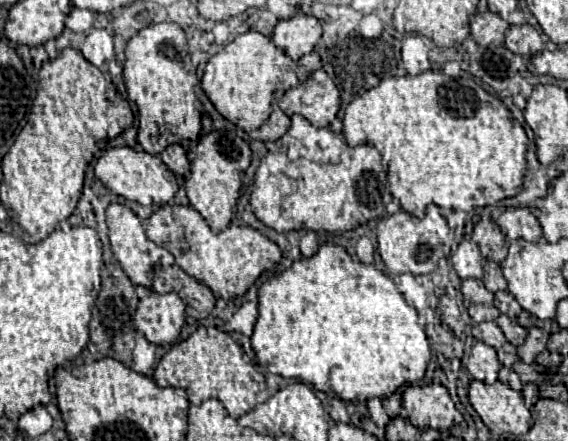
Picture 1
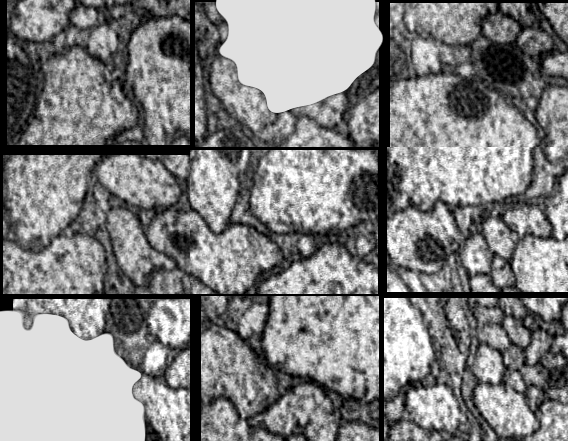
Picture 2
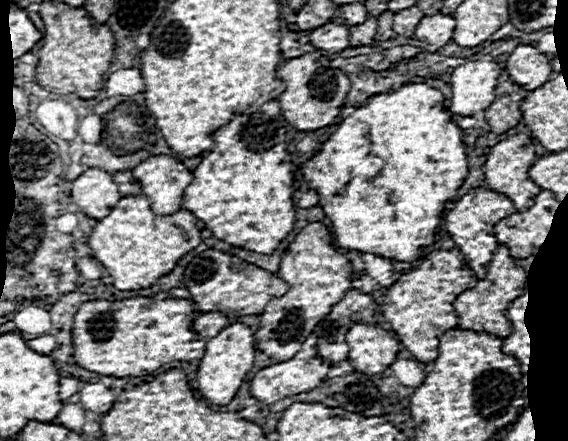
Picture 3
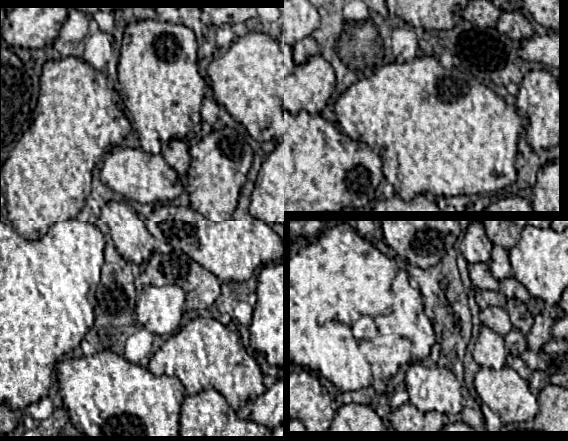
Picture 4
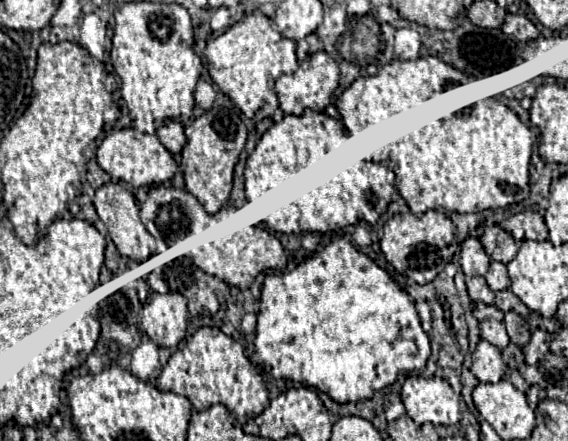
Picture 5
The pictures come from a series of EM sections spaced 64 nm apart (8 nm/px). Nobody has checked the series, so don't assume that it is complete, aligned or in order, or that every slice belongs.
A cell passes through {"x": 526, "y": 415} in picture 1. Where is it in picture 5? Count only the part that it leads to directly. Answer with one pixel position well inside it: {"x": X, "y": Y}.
{"x": 502, "y": 405}

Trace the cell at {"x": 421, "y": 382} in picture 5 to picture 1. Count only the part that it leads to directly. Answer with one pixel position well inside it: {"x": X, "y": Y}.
{"x": 428, "y": 407}

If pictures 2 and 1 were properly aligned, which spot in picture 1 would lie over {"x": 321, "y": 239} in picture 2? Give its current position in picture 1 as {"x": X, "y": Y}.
{"x": 322, "y": 237}

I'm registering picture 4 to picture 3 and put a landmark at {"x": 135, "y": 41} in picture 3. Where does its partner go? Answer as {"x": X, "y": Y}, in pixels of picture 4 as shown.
{"x": 446, "y": 51}

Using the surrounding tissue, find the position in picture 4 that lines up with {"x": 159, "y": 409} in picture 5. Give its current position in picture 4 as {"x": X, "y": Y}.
{"x": 150, "y": 391}

